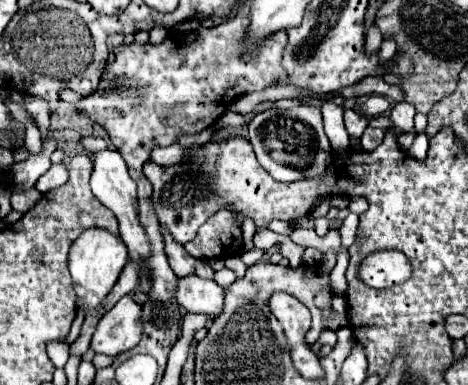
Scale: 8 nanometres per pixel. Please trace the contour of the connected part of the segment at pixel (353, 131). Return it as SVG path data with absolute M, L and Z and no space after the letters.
M345 110L345 128L347 128L347 132L349 132L349 136L351 138L355 138L355 144L353 144L353 152L359 152L361 150L361 144L359 144L359 140L361 140L361 134L365 132L365 128L367 128L367 118L363 116L363 114L359 114L359 112L355 112L355 110Z

